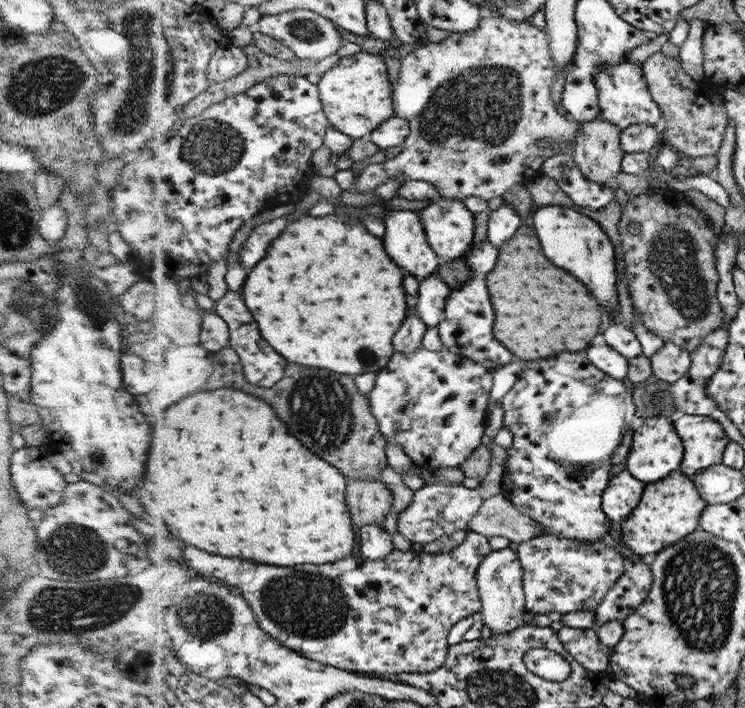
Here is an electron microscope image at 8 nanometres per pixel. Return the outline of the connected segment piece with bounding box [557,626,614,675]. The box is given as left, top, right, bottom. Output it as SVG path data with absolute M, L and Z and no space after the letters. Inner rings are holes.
M563 626L557 635L563 645L571 648L571 653L578 664L584 668L600 675L602 671L610 667L614 648L602 646L596 630Z

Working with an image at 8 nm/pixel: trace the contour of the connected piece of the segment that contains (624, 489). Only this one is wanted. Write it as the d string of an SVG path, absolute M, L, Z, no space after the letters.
M618 470L616 474L610 480L609 486L605 488L601 504L610 520L623 522L638 506L644 484L641 480L636 480L633 474L628 474L626 470L624 472Z

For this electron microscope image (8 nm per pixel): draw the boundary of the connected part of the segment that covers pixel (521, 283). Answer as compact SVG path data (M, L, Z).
M527 224L520 225L514 236L500 247L500 258L486 282L492 306L498 308L498 328L494 332L522 360L556 356L564 350L584 350L600 332L602 310L596 298L580 280L554 266L542 254L536 230Z

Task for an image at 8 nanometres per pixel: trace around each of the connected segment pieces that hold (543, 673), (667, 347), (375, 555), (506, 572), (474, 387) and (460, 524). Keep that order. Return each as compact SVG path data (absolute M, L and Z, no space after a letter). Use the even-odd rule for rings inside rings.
M544 647L531 648L524 660L530 671L549 681L562 682L572 673L572 666L565 657Z
M670 341L664 342L664 347L649 360L654 376L660 381L670 383L686 375L692 363L689 353Z
M368 524L360 528L360 556L368 560L384 560L394 552L394 538L383 524Z
M510 548L492 551L477 568L477 587L480 589L481 611L478 617L492 633L512 632L523 624L522 613L525 611L522 567L516 551Z
M445 347L440 352L418 348L412 354L393 356L390 364L382 369L376 388L371 392L374 416L381 422L389 444L400 444L404 454L418 467L438 469L458 467L467 456L481 445L487 427L487 407L493 385L493 374L489 368L468 357L449 352Z
M434 482L425 484L413 494L412 502L398 518L398 530L412 544L424 545L458 530L469 528L469 522L479 511L483 499L479 486L468 488L463 484Z

